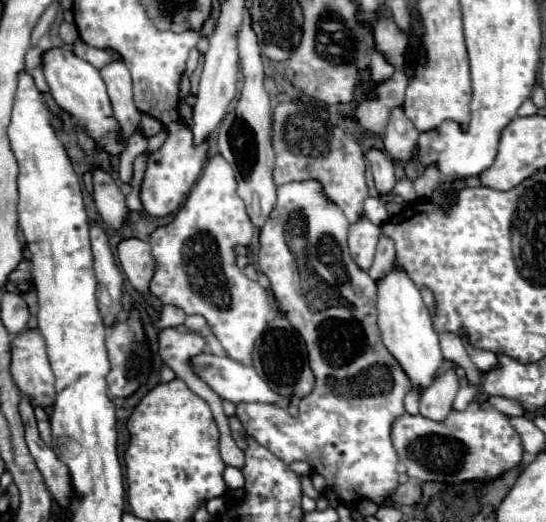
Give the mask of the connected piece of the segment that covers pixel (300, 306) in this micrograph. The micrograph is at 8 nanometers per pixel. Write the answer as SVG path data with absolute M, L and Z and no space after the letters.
M319 180L289 182L277 188L277 204L259 234L261 250L257 264L271 280L279 310L303 336L309 352L309 366L317 382L313 392L301 398L297 418L285 408L267 404L237 404L235 416L249 436L283 462L291 464L303 460L311 464L317 474L325 476L327 486L335 490L341 500L359 502L361 498L371 498L381 504L381 500L399 486L399 474L395 470L397 454L391 444L391 422L405 412L403 400L413 384L381 342L381 334L375 326L375 280L351 258L347 248L347 226L347 216L327 198Z

